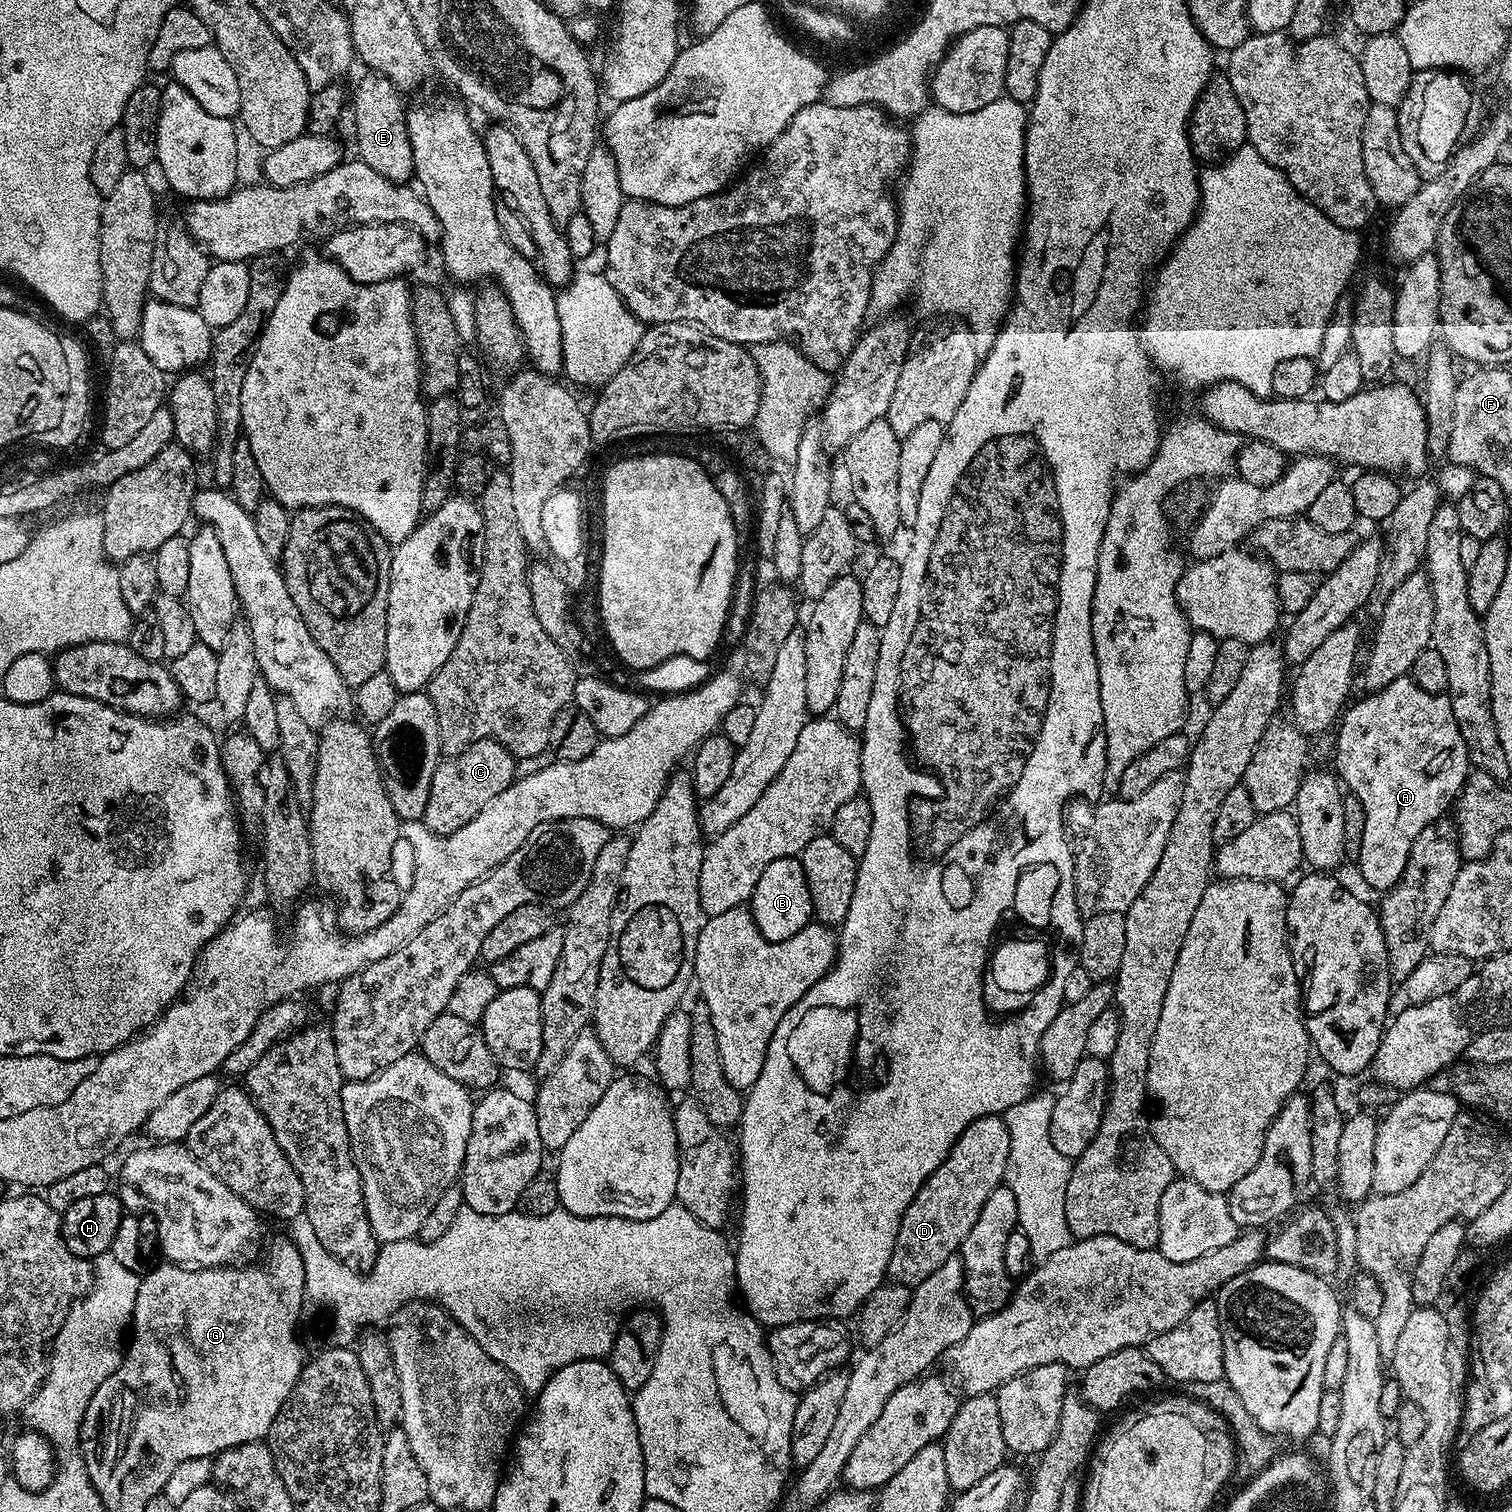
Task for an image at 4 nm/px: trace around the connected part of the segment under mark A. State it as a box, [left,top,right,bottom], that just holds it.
[1336,675,1470,890]

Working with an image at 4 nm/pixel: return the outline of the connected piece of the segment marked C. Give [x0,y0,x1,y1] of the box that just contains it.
[423,739,518,836]

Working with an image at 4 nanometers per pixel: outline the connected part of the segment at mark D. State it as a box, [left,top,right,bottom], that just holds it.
[888,1116,1010,1286]

